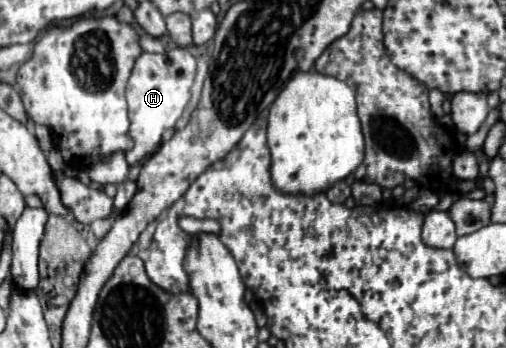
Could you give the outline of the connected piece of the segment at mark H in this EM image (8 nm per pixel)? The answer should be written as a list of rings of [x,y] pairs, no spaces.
[[[182,47],[168,49],[162,55],[142,53],[136,59],[136,65],[132,69],[132,75],[126,87],[128,117],[130,117],[128,135],[134,141],[134,147],[126,151],[126,161],[130,167],[150,157],[158,149],[166,127],[176,125],[176,121],[180,119],[190,99],[190,87],[192,87],[194,75],[196,75],[196,57],[188,49],[182,49]]]

